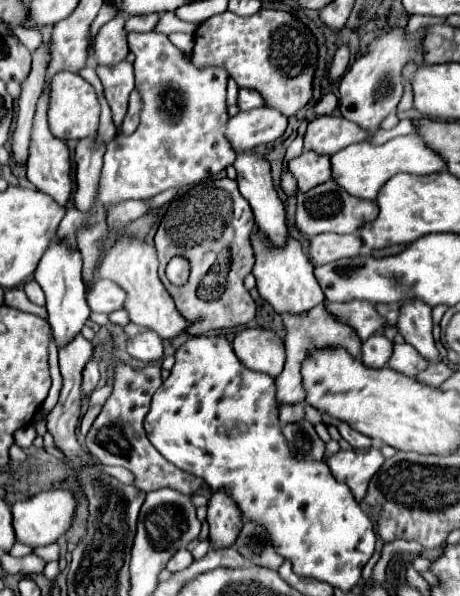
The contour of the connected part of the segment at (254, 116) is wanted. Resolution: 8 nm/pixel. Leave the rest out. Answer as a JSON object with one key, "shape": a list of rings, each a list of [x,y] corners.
{"shape":[[[256,108],[248,112],[238,112],[226,124],[226,138],[232,142],[236,152],[250,150],[260,144],[278,140],[288,126],[288,118],[276,108]]]}

